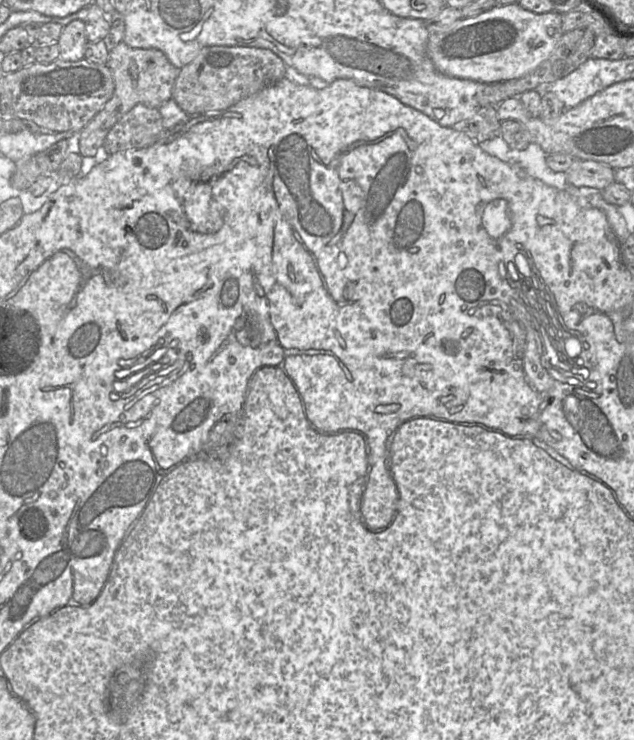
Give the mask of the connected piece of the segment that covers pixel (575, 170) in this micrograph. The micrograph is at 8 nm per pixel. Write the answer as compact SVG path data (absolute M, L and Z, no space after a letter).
M575 160L564 173L568 182L574 186L603 190L615 182L614 169L594 160Z

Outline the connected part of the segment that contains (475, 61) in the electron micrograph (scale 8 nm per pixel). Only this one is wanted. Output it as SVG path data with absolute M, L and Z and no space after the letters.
M519 3L496 5L479 15L462 18L442 31L431 33L427 53L435 68L445 75L475 82L497 83L521 78L535 70L551 55L562 34L562 14L556 11L534 13Z

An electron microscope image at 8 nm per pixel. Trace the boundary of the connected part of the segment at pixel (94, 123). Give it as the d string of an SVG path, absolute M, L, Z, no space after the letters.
M119 42L110 49L107 65L114 79L114 92L110 100L79 132L78 152L82 157L103 153L103 144L108 132L137 104L159 108L164 102L172 99L172 91L179 69L166 55L155 48L133 48Z

